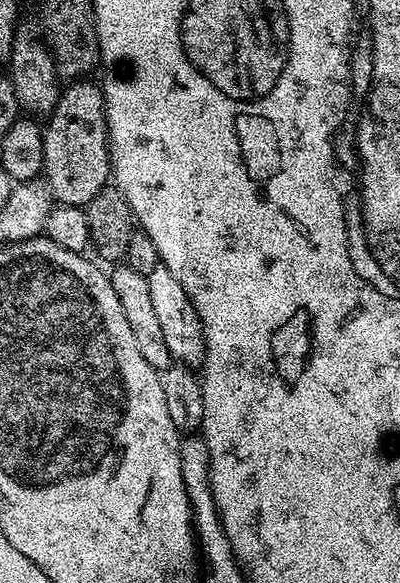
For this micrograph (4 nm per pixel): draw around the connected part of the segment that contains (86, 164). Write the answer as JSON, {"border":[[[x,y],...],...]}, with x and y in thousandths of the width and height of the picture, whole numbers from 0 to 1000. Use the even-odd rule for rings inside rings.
{"border":[[[180,137],[150,156],[150,168],[138,185],[115,202],[110,226],[110,288],[108,310],[133,341],[153,353],[218,355],[245,329],[273,317],[280,302],[280,269],[270,259],[275,218],[260,197],[260,156],[230,137]]]}

